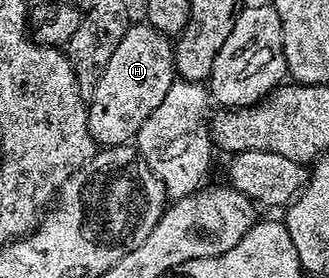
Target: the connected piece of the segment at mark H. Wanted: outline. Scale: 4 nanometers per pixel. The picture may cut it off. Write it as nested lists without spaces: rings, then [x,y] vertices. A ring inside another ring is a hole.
[[[131,24],[128,32],[124,32],[124,40],[112,52],[112,60],[108,60],[96,92],[88,99],[88,132],[102,148],[133,143],[144,120],[160,108],[164,96],[168,96],[168,88],[176,81],[171,39],[148,24],[141,25]]]

